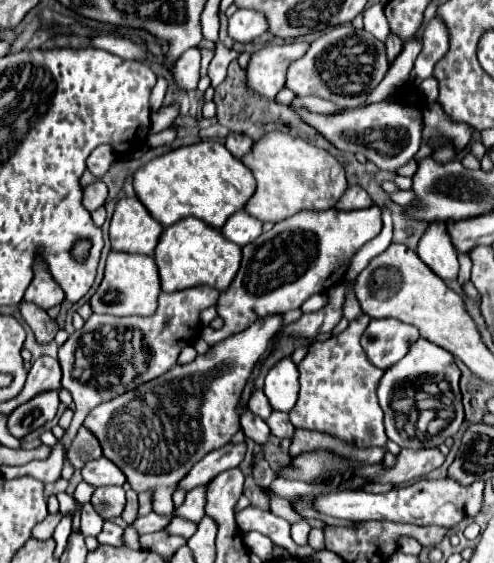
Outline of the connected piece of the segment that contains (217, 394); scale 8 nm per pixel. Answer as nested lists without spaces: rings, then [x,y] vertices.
[[[271,316],[271,318],[261,318],[251,328],[221,340],[219,344],[211,346],[207,354],[199,354],[193,362],[189,364],[177,364],[163,376],[141,384],[139,388],[133,388],[131,392],[125,392],[121,396],[115,396],[99,406],[95,406],[83,426],[99,440],[103,448],[103,456],[109,458],[117,468],[127,476],[129,486],[135,492],[151,492],[153,494],[153,512],[169,516],[175,506],[173,506],[173,492],[177,490],[179,480],[211,450],[225,446],[231,442],[233,434],[241,430],[239,416],[235,414],[235,406],[239,402],[239,396],[245,388],[245,380],[249,378],[255,362],[259,356],[265,352],[267,342],[271,336],[277,332],[281,326],[281,316]]]

